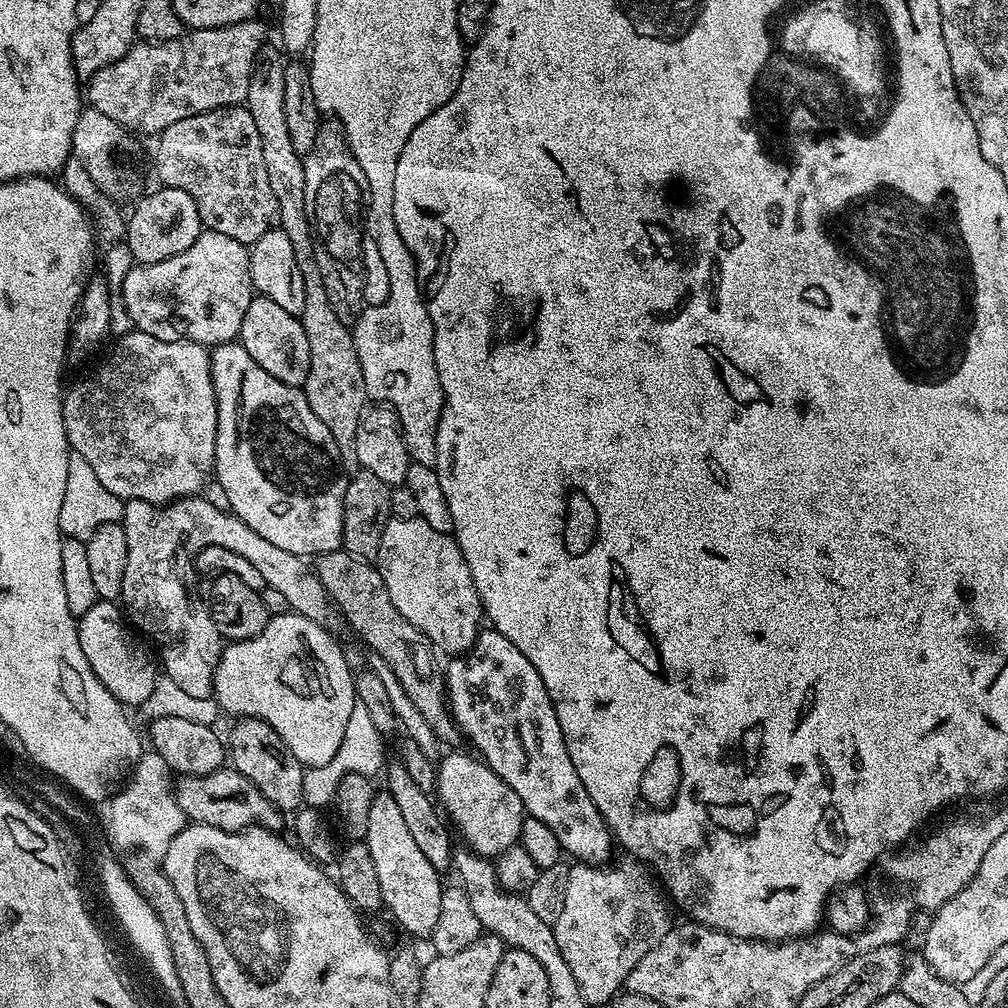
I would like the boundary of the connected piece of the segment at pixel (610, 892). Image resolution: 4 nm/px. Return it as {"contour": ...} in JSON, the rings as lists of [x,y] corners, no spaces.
{"contour":[[[579,862],[569,867],[566,903],[554,925],[558,950],[589,1006],[607,1005],[625,987],[634,966],[662,942],[670,927],[669,905],[639,863],[632,862],[629,868],[608,867]]]}

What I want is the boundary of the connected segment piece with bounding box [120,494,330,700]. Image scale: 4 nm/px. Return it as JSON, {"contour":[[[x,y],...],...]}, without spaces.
{"contour":[[[200,494],[185,496],[183,500],[173,500],[163,506],[145,500],[125,503],[122,523],[128,561],[126,574],[122,574],[120,600],[127,619],[156,643],[160,651],[159,663],[164,663],[163,675],[185,694],[190,694],[190,698],[207,700],[213,695],[216,667],[226,644],[208,611],[200,606],[192,608],[188,588],[176,573],[176,555],[187,532],[192,532],[197,549],[213,544],[226,546],[226,550],[234,550],[234,554],[242,554],[246,562],[252,563],[261,572],[267,587],[279,590],[289,600],[292,611],[316,624],[327,621],[330,597],[316,577],[315,567],[305,557],[290,554],[290,550],[282,550],[274,546],[274,542],[266,542],[262,534],[254,534],[254,530],[250,530],[250,526],[243,524],[239,518],[202,497]]]}

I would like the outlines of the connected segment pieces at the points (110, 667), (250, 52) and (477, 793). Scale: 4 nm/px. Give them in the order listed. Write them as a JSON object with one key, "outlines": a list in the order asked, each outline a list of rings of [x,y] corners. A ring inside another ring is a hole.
{"outlines":[[[[108,600],[94,602],[81,613],[77,623],[82,652],[90,662],[95,676],[114,694],[116,700],[130,708],[141,707],[153,693],[158,679],[155,661],[150,660],[143,644],[134,636],[135,631],[126,623],[123,611],[117,603]]],[[[253,18],[221,28],[198,28],[176,40],[137,42],[128,53],[118,58],[118,62],[102,66],[87,81],[87,103],[129,133],[141,132],[149,138],[159,136],[166,126],[174,126],[174,122],[182,122],[182,118],[194,118],[194,114],[243,105],[248,99],[252,65],[266,44],[264,28],[258,21]]],[[[460,750],[449,751],[452,753],[449,756],[447,753],[436,769],[435,795],[438,797],[439,807],[446,813],[458,836],[460,831],[461,838],[468,843],[465,845],[471,851],[478,856],[494,858],[519,841],[526,815],[522,798],[518,798],[518,794],[514,794],[514,790],[510,790],[510,786],[506,786],[506,782],[498,778],[498,774],[494,774],[494,770],[483,759],[456,751]]]]}

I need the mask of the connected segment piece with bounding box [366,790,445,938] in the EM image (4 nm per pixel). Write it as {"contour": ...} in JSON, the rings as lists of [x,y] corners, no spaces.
{"contour":[[[387,790],[375,793],[367,819],[366,843],[378,869],[378,883],[382,886],[383,907],[392,911],[392,916],[412,936],[431,937],[438,925],[441,913],[442,894],[445,885],[440,882],[441,873],[422,855],[403,820],[398,805]]]}

